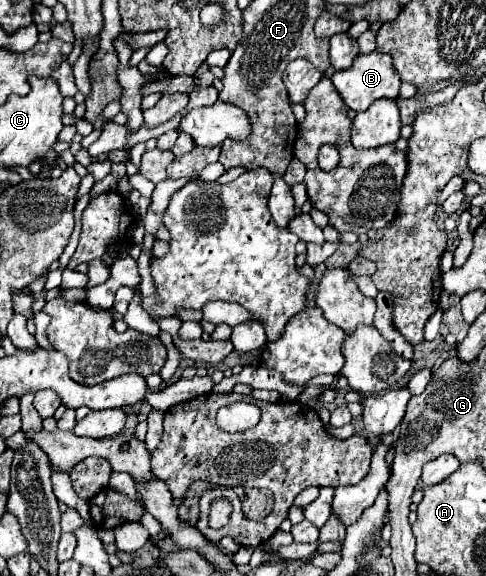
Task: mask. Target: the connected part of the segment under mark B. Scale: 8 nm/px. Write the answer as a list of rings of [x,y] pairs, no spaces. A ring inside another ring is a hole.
[[[373,51],[369,55],[357,55],[353,61],[353,67],[345,69],[345,71],[337,71],[331,77],[331,81],[333,81],[335,89],[339,91],[339,95],[343,97],[345,105],[353,111],[367,111],[373,101],[383,99],[383,97],[397,99],[399,87],[401,87],[399,73],[395,71],[391,57],[387,53],[379,53],[379,51]]]

